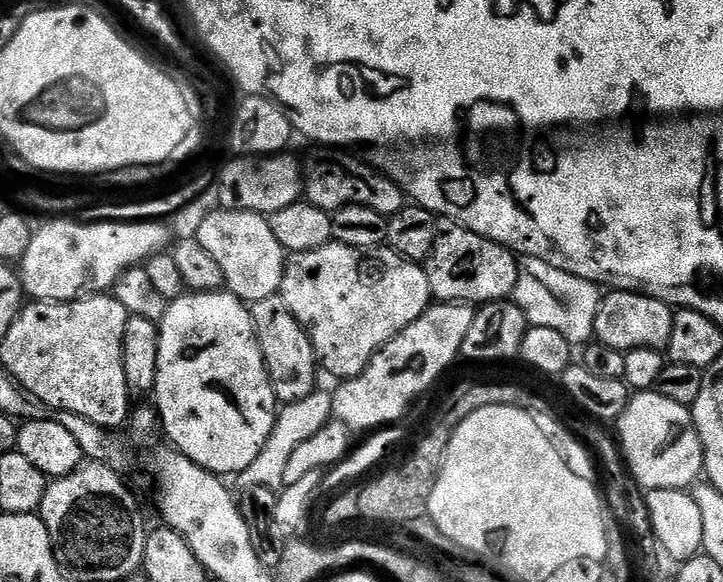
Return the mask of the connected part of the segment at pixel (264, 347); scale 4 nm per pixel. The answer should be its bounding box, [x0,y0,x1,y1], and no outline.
[250,294,318,405]

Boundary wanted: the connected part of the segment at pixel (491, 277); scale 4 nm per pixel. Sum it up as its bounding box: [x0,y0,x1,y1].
[426,222,520,306]

